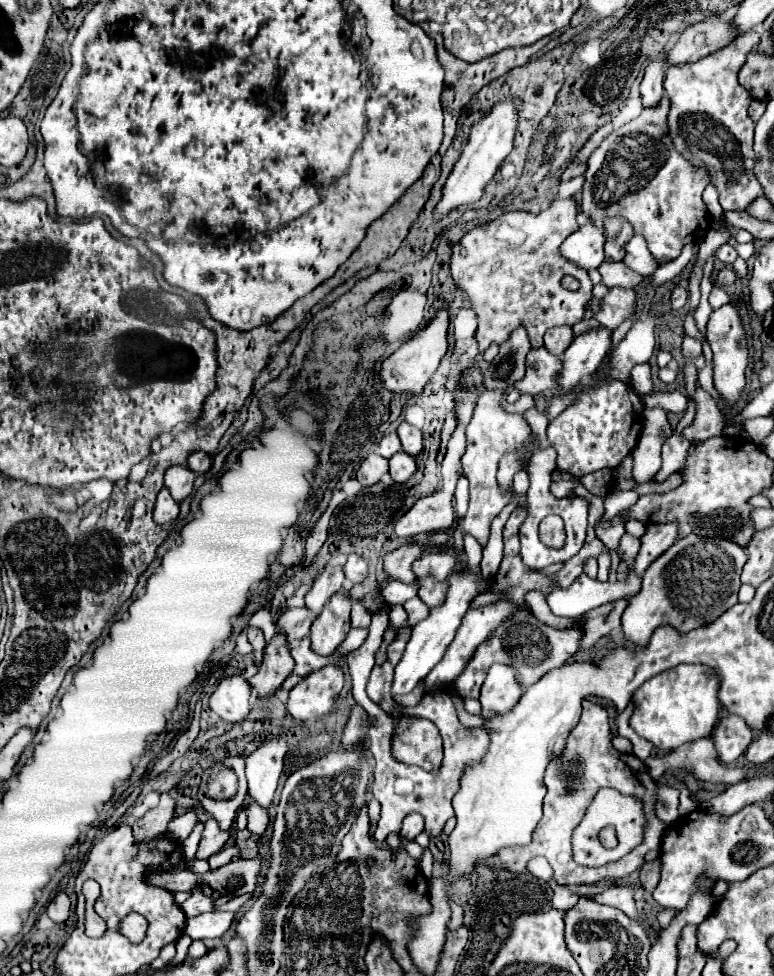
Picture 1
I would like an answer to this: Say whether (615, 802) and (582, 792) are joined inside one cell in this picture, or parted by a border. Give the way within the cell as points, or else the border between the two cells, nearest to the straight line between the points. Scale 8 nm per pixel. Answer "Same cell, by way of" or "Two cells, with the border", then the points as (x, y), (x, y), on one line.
Two cells, with the border (643, 807), (643, 803), (637, 798), (624, 796), (613, 788), (602, 788), (593, 797), (592, 803), (585, 809), (585, 814), (580, 820)

